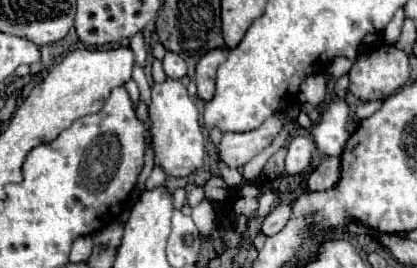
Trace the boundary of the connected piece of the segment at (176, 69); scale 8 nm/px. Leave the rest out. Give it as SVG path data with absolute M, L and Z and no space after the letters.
M166 52L162 64L164 64L164 72L166 72L166 76L170 76L170 78L178 78L178 80L180 80L182 76L186 76L186 62L184 62L178 54L174 54L174 52Z

